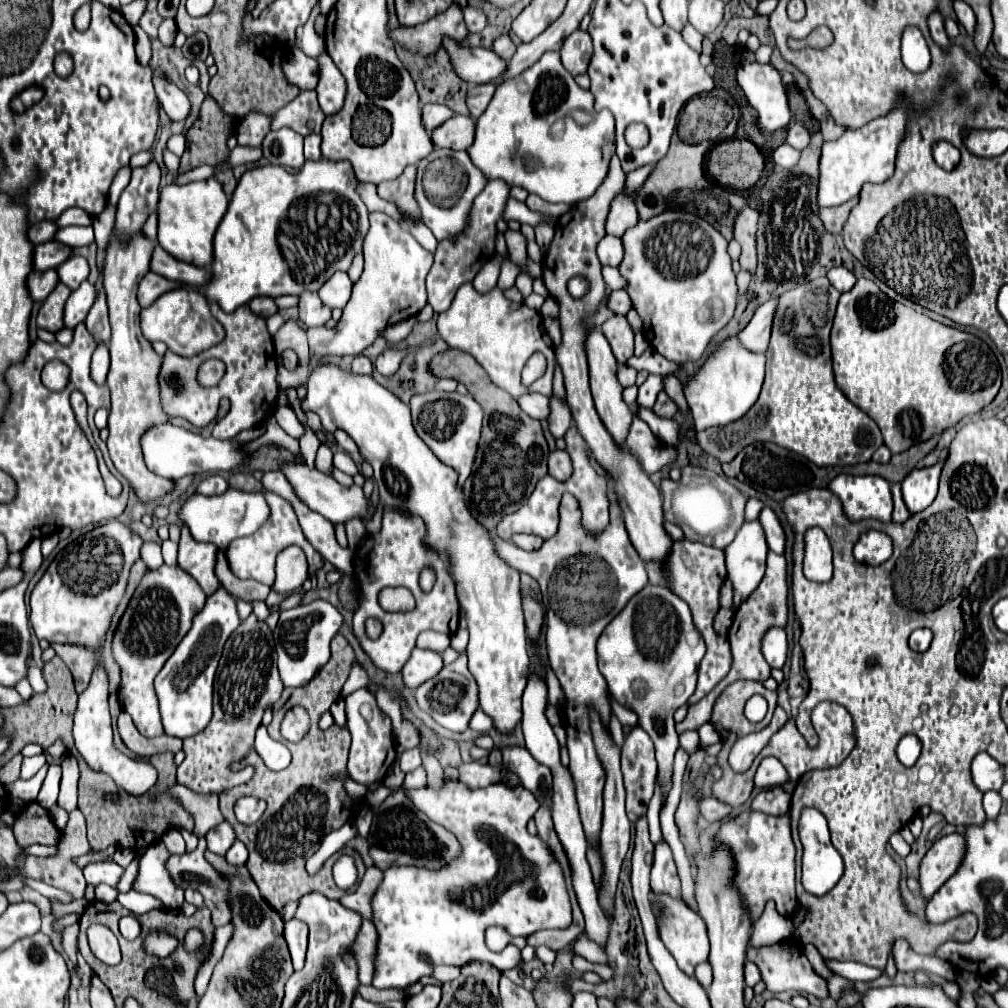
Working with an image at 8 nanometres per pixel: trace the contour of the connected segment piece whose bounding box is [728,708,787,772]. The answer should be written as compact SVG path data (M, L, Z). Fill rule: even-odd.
M775 708L773 720L769 726L759 732L739 738L729 754L729 764L735 772L745 772L750 768L757 754L767 746L769 738L787 722L787 712L783 708Z

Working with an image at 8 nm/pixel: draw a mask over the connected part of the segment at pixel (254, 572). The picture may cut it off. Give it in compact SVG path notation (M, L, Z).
M265 492L265 498L267 498L267 504L271 508L271 518L267 520L267 524L263 524L253 536L247 536L247 538L239 538L239 540L233 540L227 548L227 560L229 560L229 568L231 572L237 576L237 578L253 578L253 580L259 580L267 586L273 586L275 582L275 556L291 546L291 544L297 544L303 548L303 552L307 554L307 560L309 560L309 572L313 574L315 570L321 568L323 564L323 556L311 546L311 542L305 538L303 530L301 530L301 524L297 520L297 514L293 510L293 504L289 504L285 498L277 496L277 494L269 494Z

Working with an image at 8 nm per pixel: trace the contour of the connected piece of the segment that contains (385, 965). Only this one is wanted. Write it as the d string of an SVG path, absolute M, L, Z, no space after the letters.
M445 782L439 792L431 788L419 788L407 792L413 804L423 810L433 822L445 826L457 836L463 846L459 860L447 864L439 872L429 872L411 866L393 866L385 870L385 878L373 896L373 922L379 932L377 946L377 968L375 968L375 988L407 988L415 984L421 976L429 976L429 962L433 966L465 966L467 962L489 962L501 972L517 968L521 959L521 950L508 944L501 954L489 952L485 944L485 930L489 926L501 926L509 936L529 936L541 928L567 928L573 922L567 882L563 868L557 862L551 846L539 836L527 832L529 818L540 807L539 801L527 788L507 786L503 782L491 784L487 788L469 790L461 782Z

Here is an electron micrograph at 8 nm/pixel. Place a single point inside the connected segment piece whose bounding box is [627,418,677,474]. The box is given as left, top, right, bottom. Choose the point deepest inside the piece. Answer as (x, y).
(654, 455)

